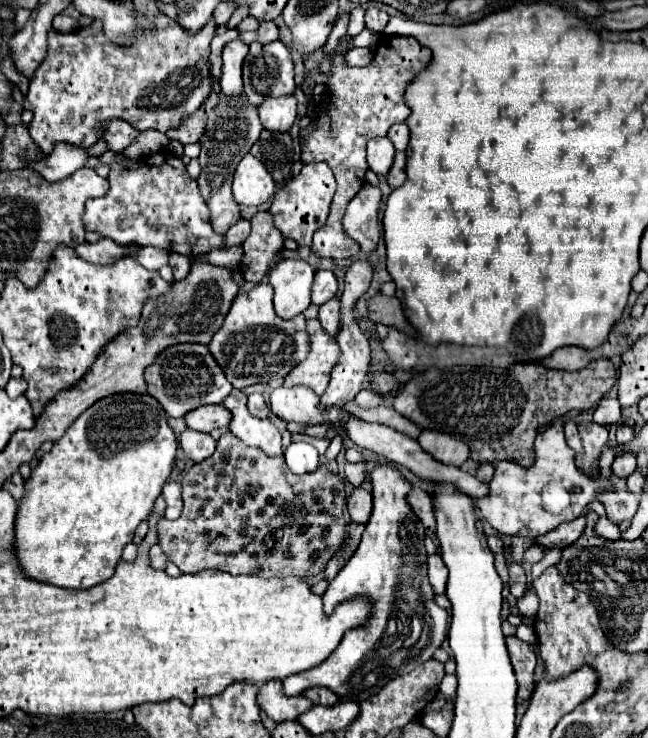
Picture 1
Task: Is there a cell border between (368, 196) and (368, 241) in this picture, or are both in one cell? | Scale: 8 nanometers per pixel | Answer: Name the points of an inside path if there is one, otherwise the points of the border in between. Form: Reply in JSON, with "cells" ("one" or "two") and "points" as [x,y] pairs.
{"cells":"one","points":[[360,216],[351,232]]}

